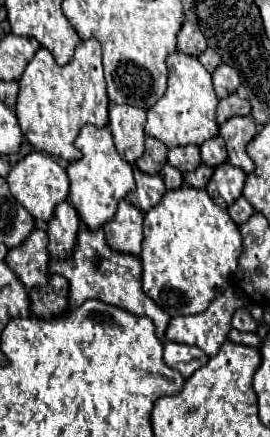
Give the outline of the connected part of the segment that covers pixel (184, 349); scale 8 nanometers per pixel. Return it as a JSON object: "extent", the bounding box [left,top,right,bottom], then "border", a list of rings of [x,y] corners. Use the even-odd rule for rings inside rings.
{"extent":[163,343,209,379],"border":[[[165,343],[165,349],[163,349],[163,359],[165,363],[179,371],[185,379],[191,377],[199,367],[203,367],[209,357],[195,345],[183,345],[183,343]]]}

